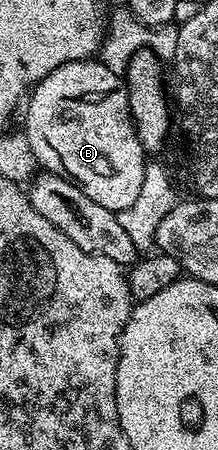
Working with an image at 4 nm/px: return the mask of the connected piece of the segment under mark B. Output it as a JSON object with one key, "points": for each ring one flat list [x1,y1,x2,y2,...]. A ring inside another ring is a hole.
{"points":[[99,59,70,61,57,67,57,71,49,71,45,79,38,81,26,105,25,132,29,147,33,147,36,162,46,172,67,178,78,189,85,191,89,199,101,203,101,207,109,207,109,211,117,214,137,201,149,161,137,139,127,87,120,74,109,71,109,67]]}

